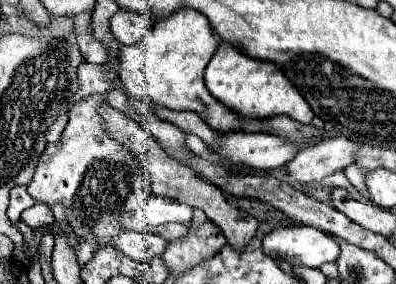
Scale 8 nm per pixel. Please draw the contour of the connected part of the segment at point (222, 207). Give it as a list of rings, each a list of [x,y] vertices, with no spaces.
[[[103,104],[101,106],[101,116],[109,128],[109,132],[113,132],[113,136],[117,136],[117,140],[121,140],[123,144],[127,144],[127,148],[133,148],[133,152],[143,160],[147,162],[149,166],[149,172],[153,176],[153,182],[151,182],[151,190],[153,194],[157,196],[163,196],[163,198],[171,198],[171,200],[177,200],[181,204],[187,204],[187,206],[195,206],[195,208],[201,208],[209,220],[213,220],[225,234],[227,238],[227,244],[233,244],[235,248],[245,248],[245,244],[255,236],[255,230],[257,230],[257,220],[243,212],[243,210],[237,210],[235,206],[231,206],[221,190],[215,186],[215,184],[207,184],[203,180],[199,180],[195,176],[195,172],[183,164],[179,164],[177,160],[169,158],[165,154],[165,150],[155,142],[153,136],[149,136],[137,122],[133,122],[131,118],[119,114],[117,110],[113,110],[111,106]]]

